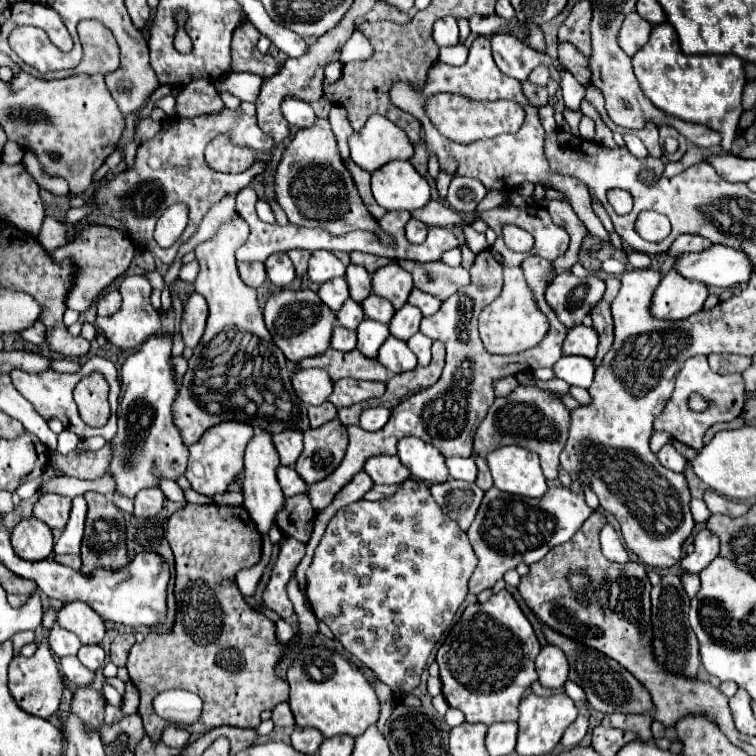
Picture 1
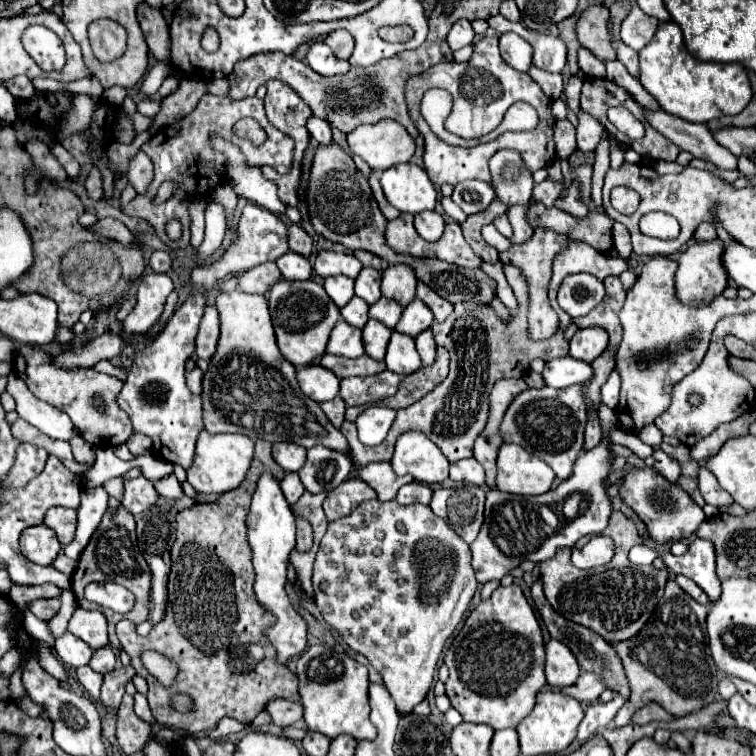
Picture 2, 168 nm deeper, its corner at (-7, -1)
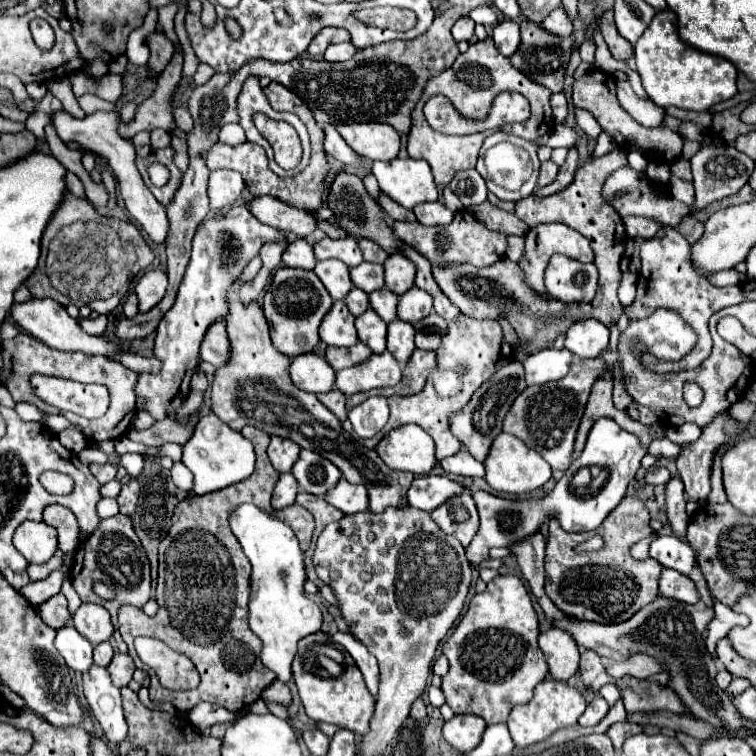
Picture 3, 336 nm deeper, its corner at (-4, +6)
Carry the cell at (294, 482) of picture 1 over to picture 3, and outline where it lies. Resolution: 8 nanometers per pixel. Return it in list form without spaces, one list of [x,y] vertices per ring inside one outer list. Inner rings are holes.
[[[282,473],[272,495],[272,507],[282,509],[286,505],[292,505],[298,493],[298,481],[294,479],[292,473]]]

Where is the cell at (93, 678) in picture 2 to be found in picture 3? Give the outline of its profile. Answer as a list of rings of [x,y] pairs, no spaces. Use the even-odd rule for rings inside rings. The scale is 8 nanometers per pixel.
[[[92,665],[88,673],[82,673],[82,687],[90,711],[98,719],[106,739],[118,745],[126,737],[128,729],[122,713],[120,689],[112,685],[108,671],[98,665]]]

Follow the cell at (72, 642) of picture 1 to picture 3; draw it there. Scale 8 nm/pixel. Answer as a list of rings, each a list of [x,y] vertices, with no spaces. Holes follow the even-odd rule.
[[[72,625],[58,629],[56,649],[64,657],[66,665],[78,673],[86,671],[92,665],[92,643],[84,639]]]

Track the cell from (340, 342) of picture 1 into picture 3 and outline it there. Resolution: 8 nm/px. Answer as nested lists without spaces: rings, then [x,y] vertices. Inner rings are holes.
[[[334,301],[330,313],[326,313],[320,325],[320,339],[334,347],[352,347],[358,341],[354,315],[348,311],[344,301]]]

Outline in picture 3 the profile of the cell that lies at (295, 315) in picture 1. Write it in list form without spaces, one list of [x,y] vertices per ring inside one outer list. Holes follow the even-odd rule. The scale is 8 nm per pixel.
[[[280,267],[274,273],[274,279],[262,301],[262,309],[270,325],[270,337],[274,347],[290,359],[312,351],[320,341],[318,327],[324,315],[330,311],[330,307],[332,307],[332,297],[314,271]]]

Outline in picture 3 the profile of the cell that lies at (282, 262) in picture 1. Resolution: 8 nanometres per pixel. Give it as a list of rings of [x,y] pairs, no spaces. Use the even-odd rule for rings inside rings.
[[[304,239],[292,241],[282,255],[282,263],[286,267],[296,267],[296,269],[314,269],[316,257],[314,257],[312,245],[306,243]]]

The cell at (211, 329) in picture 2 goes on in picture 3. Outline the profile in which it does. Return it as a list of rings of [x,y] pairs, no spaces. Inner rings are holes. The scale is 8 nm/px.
[[[216,321],[216,325],[208,327],[208,333],[204,335],[204,341],[200,345],[200,359],[212,363],[214,367],[222,367],[228,361],[230,345],[226,337],[226,325],[224,321]]]

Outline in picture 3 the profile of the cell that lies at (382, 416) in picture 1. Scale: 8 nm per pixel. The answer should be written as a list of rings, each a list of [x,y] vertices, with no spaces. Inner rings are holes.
[[[370,397],[362,405],[352,409],[348,413],[348,419],[354,425],[358,437],[370,439],[386,425],[388,415],[390,415],[388,401],[384,397]]]

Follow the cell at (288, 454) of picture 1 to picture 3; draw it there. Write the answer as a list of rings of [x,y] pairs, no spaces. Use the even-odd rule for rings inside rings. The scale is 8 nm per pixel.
[[[272,437],[270,445],[268,445],[268,457],[270,457],[274,469],[280,471],[280,473],[286,473],[286,471],[292,469],[298,453],[300,453],[300,447],[294,441],[288,441],[288,439]]]

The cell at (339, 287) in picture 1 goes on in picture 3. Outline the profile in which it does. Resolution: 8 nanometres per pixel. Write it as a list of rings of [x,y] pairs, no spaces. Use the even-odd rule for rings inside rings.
[[[336,259],[318,261],[314,267],[314,273],[320,277],[324,287],[332,295],[332,299],[344,299],[352,289],[348,267],[342,261],[336,261]]]

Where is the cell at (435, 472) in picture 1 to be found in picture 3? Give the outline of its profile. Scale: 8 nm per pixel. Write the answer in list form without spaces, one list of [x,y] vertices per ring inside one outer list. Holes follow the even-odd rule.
[[[418,425],[396,427],[378,443],[376,451],[388,467],[414,475],[426,475],[438,463],[432,437]]]

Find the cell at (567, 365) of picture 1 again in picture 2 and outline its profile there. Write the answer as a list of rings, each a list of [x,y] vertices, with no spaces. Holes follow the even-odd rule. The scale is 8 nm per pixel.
[[[563,356],[549,360],[541,376],[549,388],[567,388],[571,384],[587,384],[593,376],[593,368],[583,360]]]

